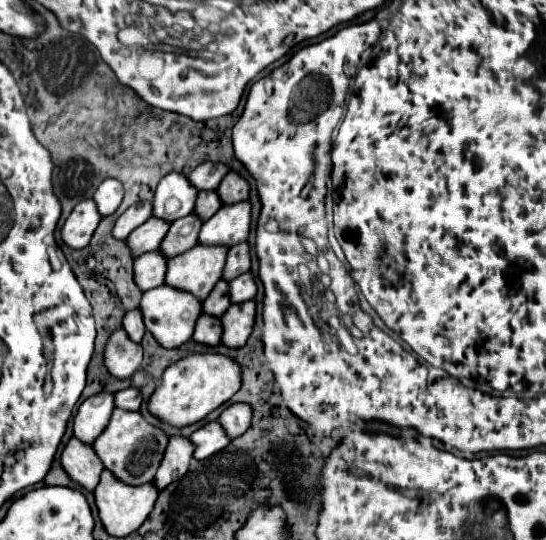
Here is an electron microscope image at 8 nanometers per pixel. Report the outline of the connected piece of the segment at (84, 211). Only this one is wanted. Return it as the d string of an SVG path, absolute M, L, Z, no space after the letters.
M84 199L80 201L72 213L68 215L68 219L64 221L62 229L60 229L60 237L62 241L70 247L70 249L82 249L90 243L90 237L94 233L94 229L100 223L100 213L96 211L96 205L92 199Z

